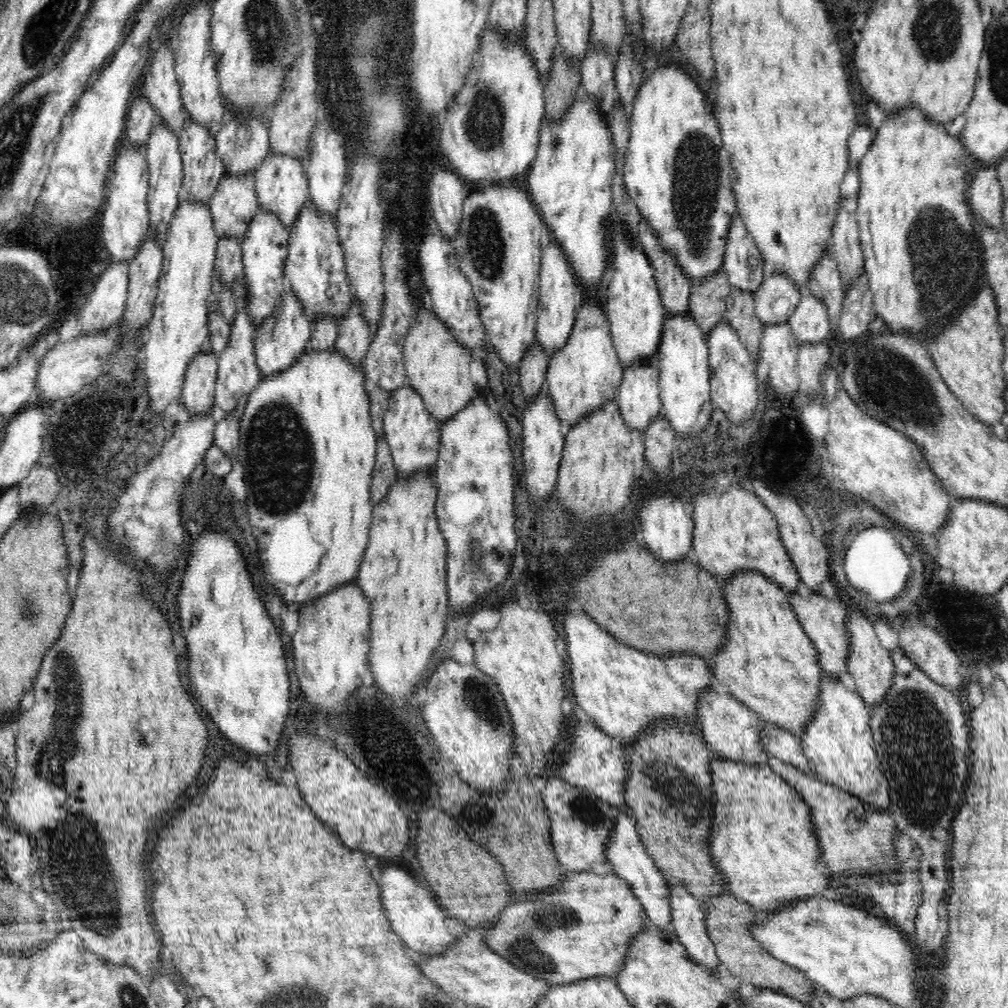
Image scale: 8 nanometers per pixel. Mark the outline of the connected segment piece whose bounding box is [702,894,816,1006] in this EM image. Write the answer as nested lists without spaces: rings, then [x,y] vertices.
[[[728,894],[712,897],[702,904],[702,907],[706,930],[716,947],[718,960],[728,968],[732,976],[739,978],[740,981],[750,982],[758,988],[772,989],[809,1006],[809,1002],[816,994],[816,985],[796,967],[774,958],[756,942],[749,933],[749,926],[755,923],[758,914],[747,902]]]

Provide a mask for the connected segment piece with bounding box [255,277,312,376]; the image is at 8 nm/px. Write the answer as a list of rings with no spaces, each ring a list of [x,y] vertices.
[[[289,278],[284,279],[284,296],[278,309],[271,317],[264,319],[255,331],[255,353],[256,363],[262,376],[272,376],[288,370],[299,356],[303,354],[309,344],[311,335],[311,321],[306,314],[300,300],[293,292]]]

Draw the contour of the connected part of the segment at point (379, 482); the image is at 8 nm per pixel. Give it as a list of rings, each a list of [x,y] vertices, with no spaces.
[[[385,435],[377,436],[377,449],[375,451],[375,467],[370,483],[372,506],[379,503],[388,494],[390,486],[398,478],[390,445],[386,442]]]

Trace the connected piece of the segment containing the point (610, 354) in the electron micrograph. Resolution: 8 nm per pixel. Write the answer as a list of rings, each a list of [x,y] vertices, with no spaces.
[[[584,295],[566,344],[549,356],[545,383],[560,422],[570,427],[605,402],[616,400],[623,374],[624,368],[613,345],[607,316],[595,298]]]

